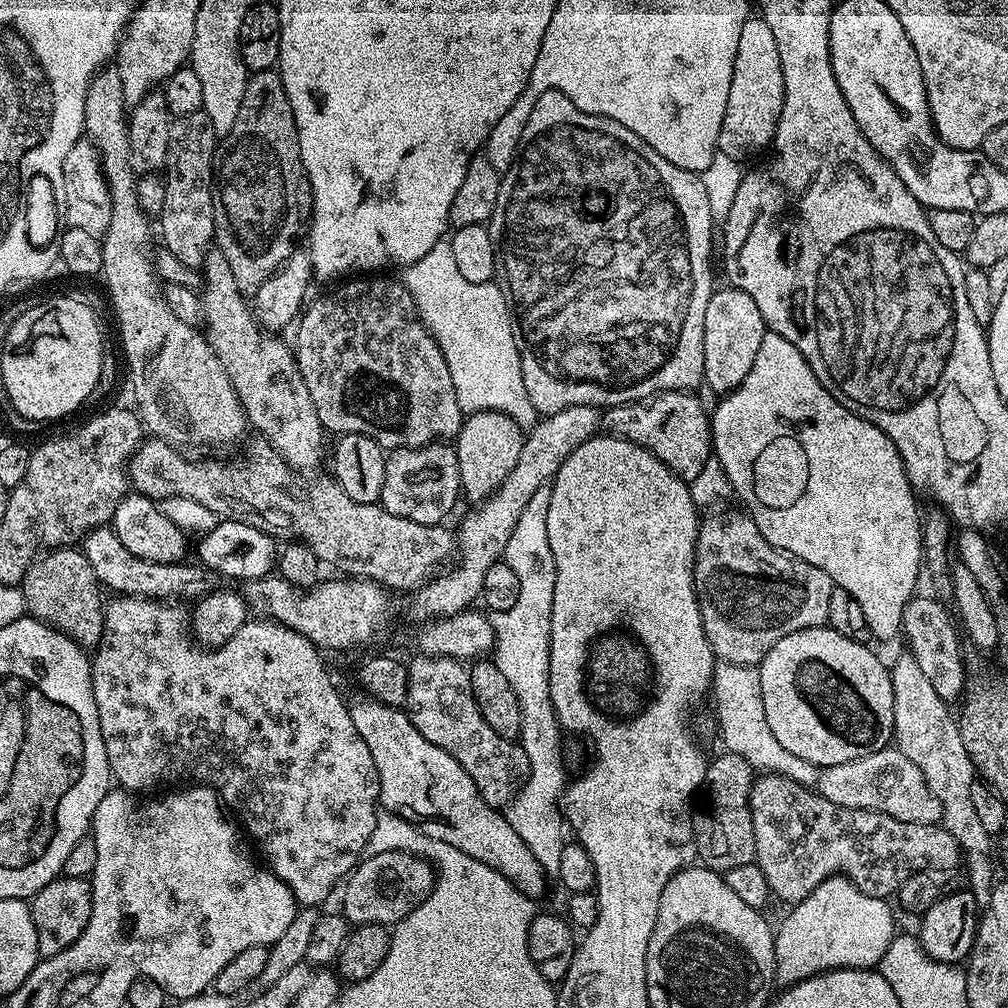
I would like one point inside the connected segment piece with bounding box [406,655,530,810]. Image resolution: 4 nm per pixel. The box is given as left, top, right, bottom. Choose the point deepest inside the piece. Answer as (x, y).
(440, 703)

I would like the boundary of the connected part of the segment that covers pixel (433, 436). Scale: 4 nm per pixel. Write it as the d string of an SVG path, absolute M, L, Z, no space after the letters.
M376 274L371 278L352 278L347 282L341 283L339 286L341 288L336 288L333 292L325 291L316 301L312 304L307 305L303 309L302 315L299 317L301 325L298 329L298 336L296 337L296 342L294 345L294 355L296 358L296 365L298 370L302 374L302 378L306 382L306 390L310 390L310 398L314 398L314 410L318 410L318 418L320 419L320 425L329 433L336 432L335 434L343 434L346 432L364 432L370 438L374 438L378 443L380 443L385 450L395 450L398 448L422 448L425 444L434 444L437 442L448 442L457 436L460 432L460 427L464 425L466 419L466 414L458 406L458 394L454 394L454 378L450 378L450 366L446 362L446 358L442 354L442 350L438 346L438 342L434 342L434 338L429 334L427 326L420 320L420 315L418 310L414 306L414 298L410 298L408 293L408 288L399 279L387 280L387 275Z

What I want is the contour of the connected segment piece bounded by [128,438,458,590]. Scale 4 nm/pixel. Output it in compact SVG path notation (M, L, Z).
M256 438L249 446L248 457L242 464L223 464L220 460L191 460L180 452L183 451L179 447L167 444L165 440L145 439L128 461L131 487L157 502L171 496L194 499L202 504L205 513L220 520L246 522L246 526L254 526L273 538L295 538L314 550L321 565L328 567L329 564L345 577L374 580L388 590L416 590L433 579L438 572L436 567L444 563L447 565L447 560L451 556L453 559L457 551L458 545L453 533L448 533L444 526L410 522L410 518L398 518L398 514L390 514L390 510L380 507L379 504L354 502L354 498L348 497L346 490L342 490L342 486L338 486L332 478L327 478L328 480L322 481L321 484L311 484L310 481L303 480L300 477L303 475L294 470L287 460L282 459L263 438Z

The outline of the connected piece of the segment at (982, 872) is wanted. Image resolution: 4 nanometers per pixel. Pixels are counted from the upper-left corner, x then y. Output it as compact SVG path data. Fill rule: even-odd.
M901 652L901 656L890 664L894 690L894 744L902 754L906 754L906 758L910 758L910 762L914 762L914 766L918 766L918 770L922 770L926 786L930 786L930 790L938 798L942 806L942 827L954 836L954 842L958 842L962 853L967 887L976 897L977 905L983 906L990 902L994 887L994 840L983 828L978 813L970 802L970 786L977 779L978 773L966 754L966 746L962 746L957 717L948 713L949 701L938 698L934 686L926 679L926 674L922 674L922 669L911 652Z

